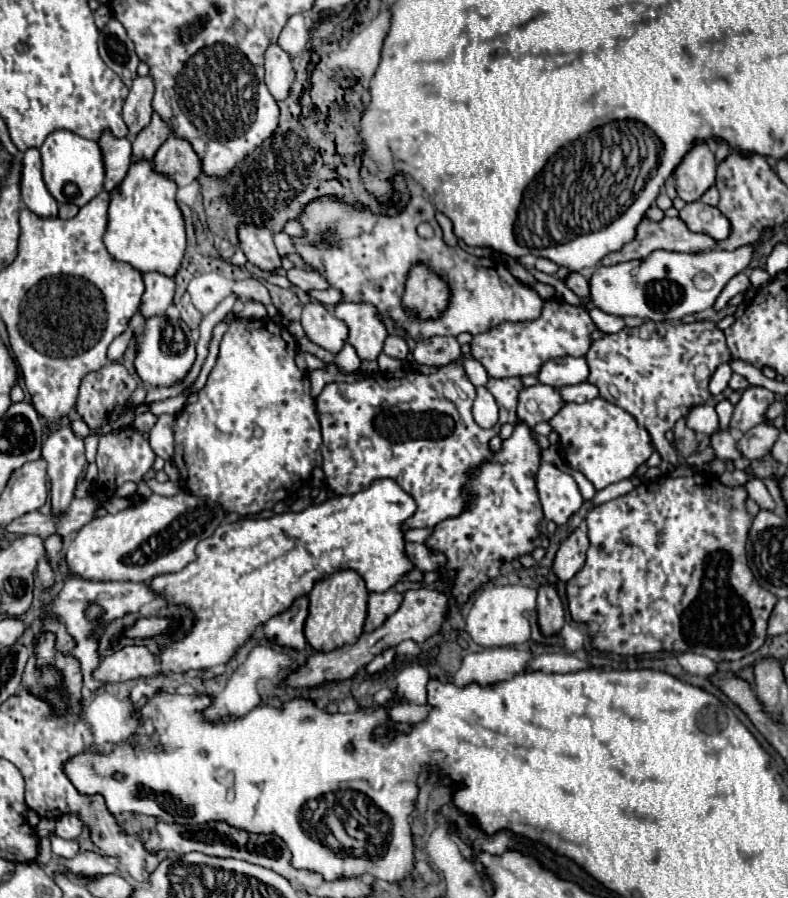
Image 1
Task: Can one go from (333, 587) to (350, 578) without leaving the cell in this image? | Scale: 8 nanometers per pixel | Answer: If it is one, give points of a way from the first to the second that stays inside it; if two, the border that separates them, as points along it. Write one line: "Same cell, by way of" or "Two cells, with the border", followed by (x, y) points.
Same cell, by way of (333, 584)

